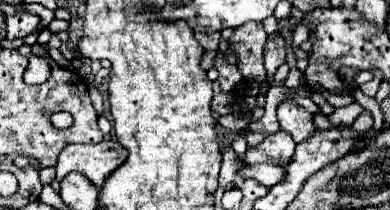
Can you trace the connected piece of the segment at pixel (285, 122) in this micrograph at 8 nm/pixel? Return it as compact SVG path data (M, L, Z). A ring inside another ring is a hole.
M283 101L277 107L277 115L279 115L281 129L287 131L295 143L305 141L317 131L317 127L313 125L313 115L293 101Z

